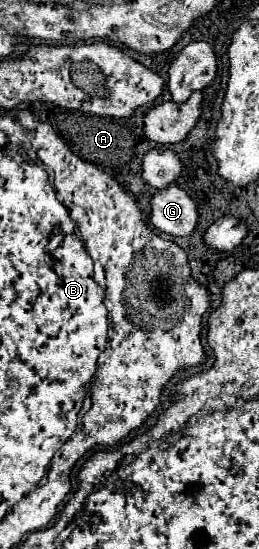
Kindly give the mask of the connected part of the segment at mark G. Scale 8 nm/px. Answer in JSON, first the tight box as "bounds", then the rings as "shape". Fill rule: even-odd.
{"bounds":[149,184,197,236],"shape":[[[169,184],[151,196],[149,222],[169,236],[189,236],[197,226],[197,204],[177,184]]]}

